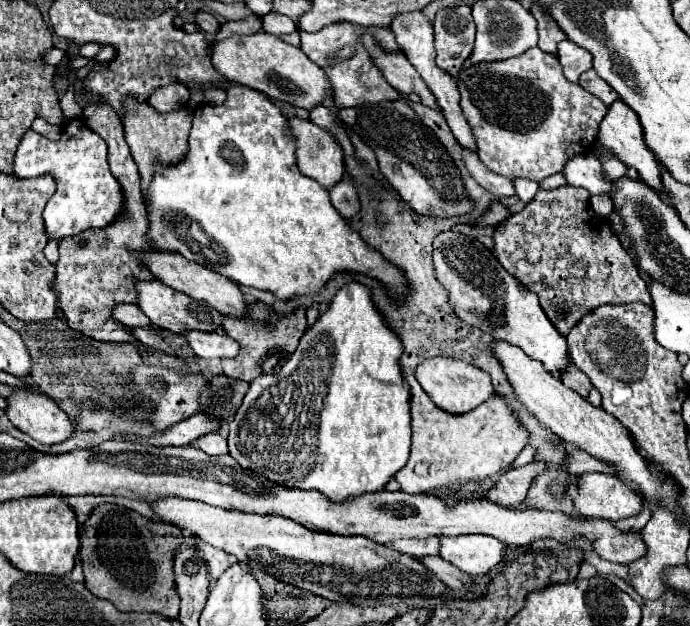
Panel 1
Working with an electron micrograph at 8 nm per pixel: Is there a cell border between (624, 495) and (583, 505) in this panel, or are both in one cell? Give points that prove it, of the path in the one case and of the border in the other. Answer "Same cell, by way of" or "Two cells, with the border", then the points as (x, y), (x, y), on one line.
Same cell, by way of (612, 506)

